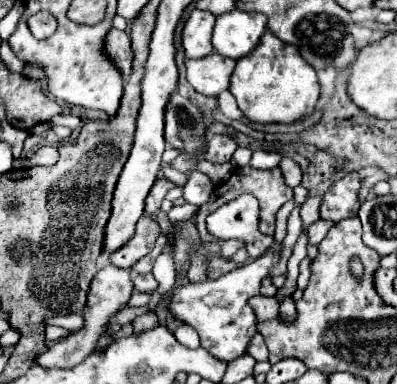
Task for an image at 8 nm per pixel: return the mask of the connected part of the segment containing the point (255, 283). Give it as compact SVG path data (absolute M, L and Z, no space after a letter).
M268 249L258 259L222 275L220 279L208 279L208 281L186 283L182 287L176 287L170 295L168 311L176 319L198 331L200 345L208 353L212 353L222 361L232 361L246 351L250 339L256 333L256 315L252 313L248 299L260 293L262 281L270 277L270 271L276 267L278 261L280 261L280 251Z

